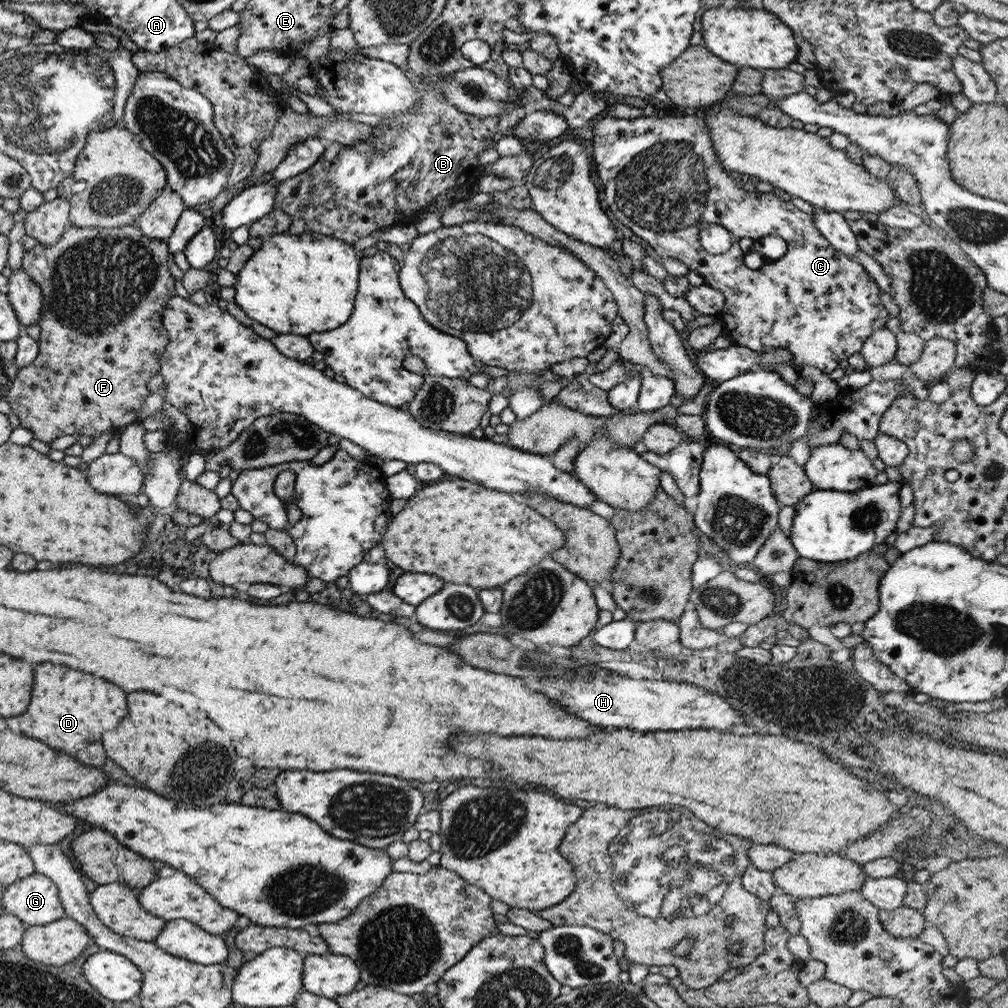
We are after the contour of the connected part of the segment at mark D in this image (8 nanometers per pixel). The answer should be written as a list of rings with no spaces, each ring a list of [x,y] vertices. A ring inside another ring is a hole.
[[[39,664],[33,670],[33,690],[27,712],[19,714],[17,730],[35,740],[45,740],[45,744],[57,752],[73,756],[77,750],[99,740],[103,730],[109,730],[117,720],[127,714],[125,694],[103,680],[89,674],[67,672],[61,666]],[[51,678],[51,684],[49,684]],[[97,702],[97,704],[91,704]]]

